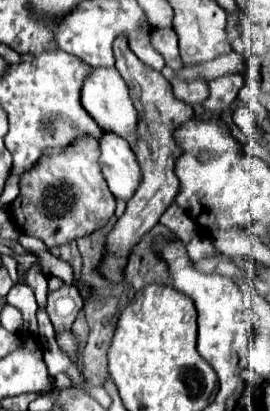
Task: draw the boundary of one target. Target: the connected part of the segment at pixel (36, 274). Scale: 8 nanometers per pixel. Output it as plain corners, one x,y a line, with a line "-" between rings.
38,264
26,272
26,284
28,284
30,288
34,288
34,294
36,294
36,302
38,302
38,306
46,306
48,282
46,282
46,276
42,274
42,270
40,270

